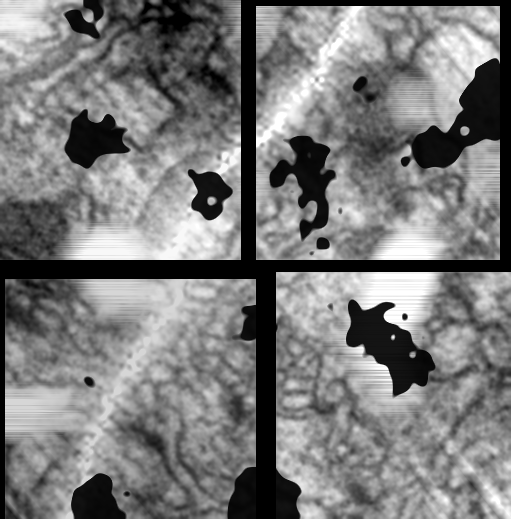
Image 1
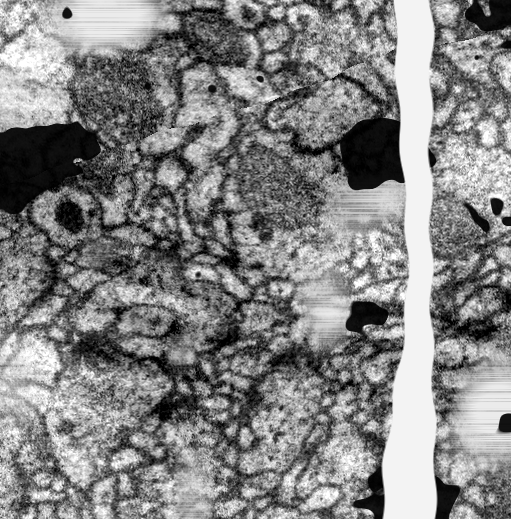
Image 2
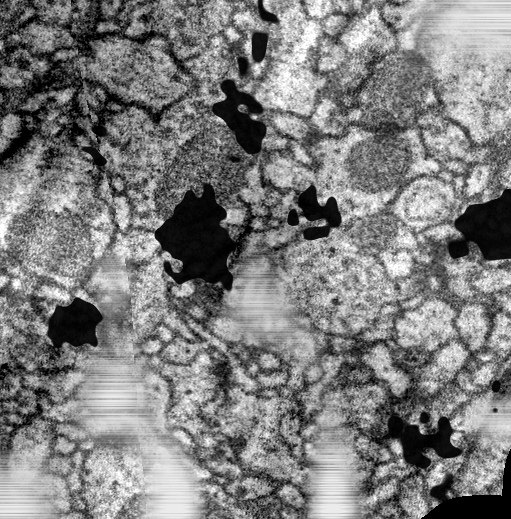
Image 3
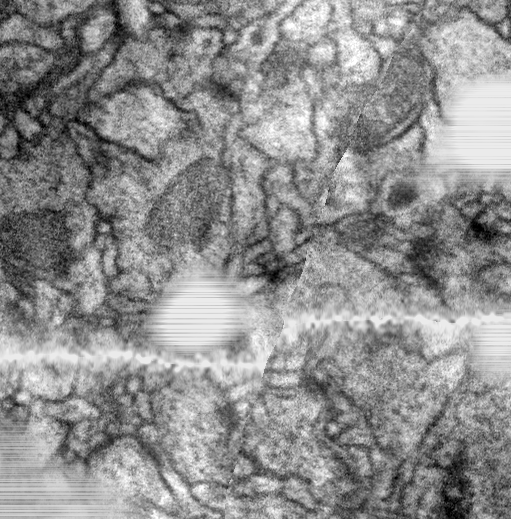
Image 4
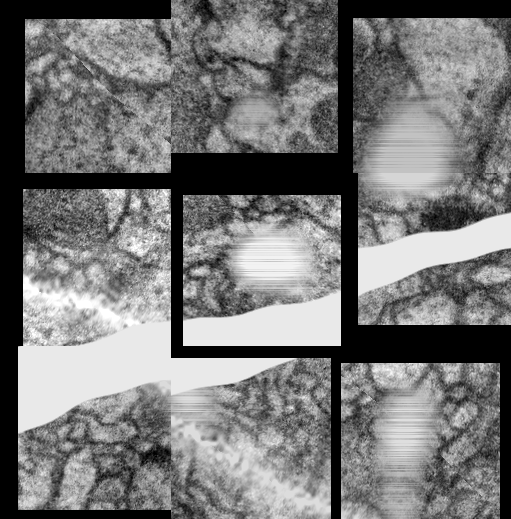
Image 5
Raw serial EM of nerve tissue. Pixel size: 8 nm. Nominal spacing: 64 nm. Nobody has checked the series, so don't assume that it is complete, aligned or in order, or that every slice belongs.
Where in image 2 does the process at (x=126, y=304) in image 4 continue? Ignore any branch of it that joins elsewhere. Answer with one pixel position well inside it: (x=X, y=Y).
(x=362, y=281)

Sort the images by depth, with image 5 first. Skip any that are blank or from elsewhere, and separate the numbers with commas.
5, 3, 1, 4, 2

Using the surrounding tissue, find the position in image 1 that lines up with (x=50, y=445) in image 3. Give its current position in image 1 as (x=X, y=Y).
(x=49, y=456)

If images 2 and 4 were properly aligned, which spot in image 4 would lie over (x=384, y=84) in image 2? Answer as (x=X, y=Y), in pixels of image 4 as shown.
(x=81, y=96)

